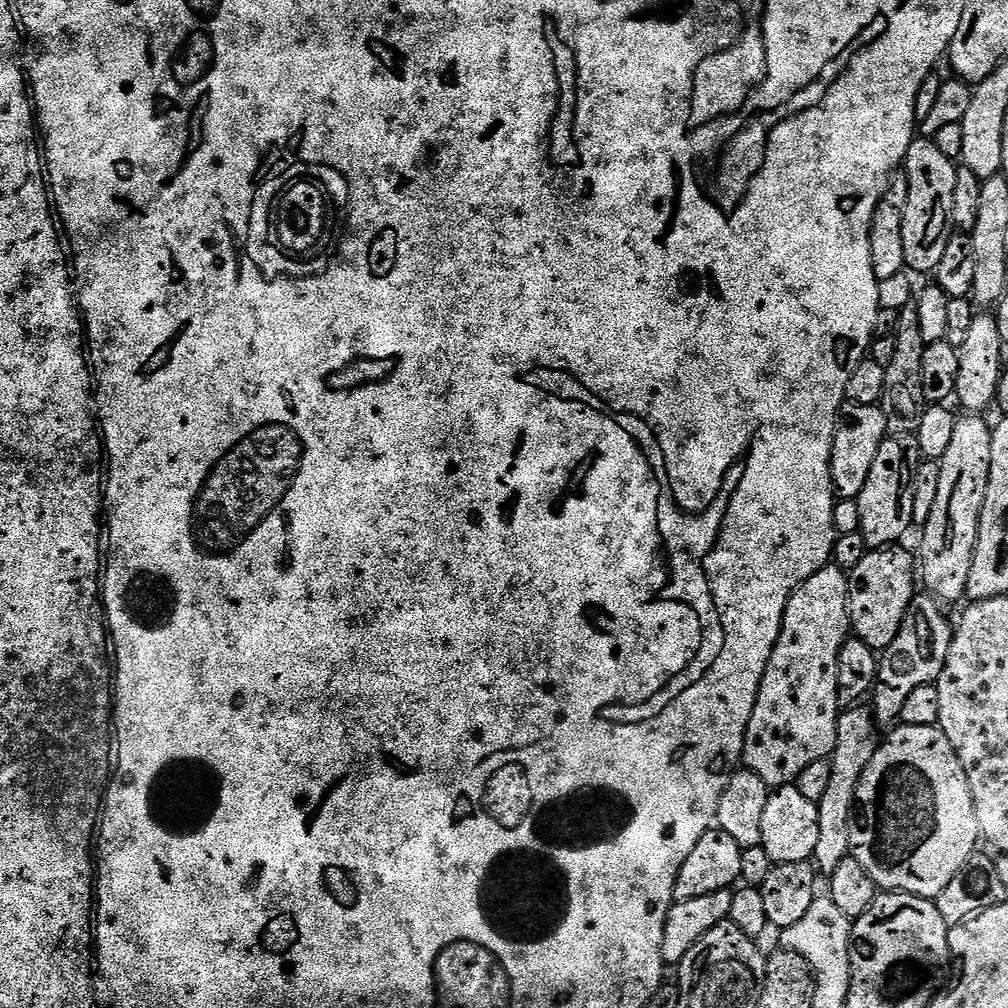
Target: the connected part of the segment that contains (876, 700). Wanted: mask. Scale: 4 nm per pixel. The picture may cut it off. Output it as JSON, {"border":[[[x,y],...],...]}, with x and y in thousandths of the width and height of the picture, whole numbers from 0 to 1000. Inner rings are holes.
{"border":[[[917,599],[914,603],[906,602],[891,633],[878,643],[872,652],[872,682],[863,690],[863,695],[865,694],[863,702],[870,719],[888,719],[895,708],[895,700],[898,699],[899,692],[903,692],[903,688],[911,685],[911,681],[928,679],[938,661],[946,623],[943,618],[940,620],[939,613],[928,603],[930,600],[925,599]]]}

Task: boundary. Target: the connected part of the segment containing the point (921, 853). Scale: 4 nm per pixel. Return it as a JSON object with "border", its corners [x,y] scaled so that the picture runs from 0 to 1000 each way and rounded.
{"border":[[[893,718],[886,721],[882,726],[885,727],[882,728],[881,735],[878,738],[876,735],[870,741],[867,752],[863,752],[863,760],[859,760],[859,764],[851,776],[849,801],[845,808],[845,818],[843,819],[843,847],[851,855],[855,855],[855,859],[859,859],[859,867],[863,867],[863,871],[867,871],[870,882],[898,885],[904,889],[914,889],[916,893],[928,894],[929,889],[935,887],[935,883],[938,883],[938,879],[942,879],[944,872],[959,859],[960,854],[969,844],[968,836],[973,836],[974,833],[970,808],[966,804],[966,792],[962,788],[962,776],[958,772],[958,764],[946,744],[946,740],[942,740],[942,732],[938,732],[938,728],[932,720]]]}

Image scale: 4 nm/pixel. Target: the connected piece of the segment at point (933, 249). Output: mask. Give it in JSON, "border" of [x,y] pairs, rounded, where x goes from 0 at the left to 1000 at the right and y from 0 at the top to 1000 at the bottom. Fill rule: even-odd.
{"border":[[[906,138],[901,156],[895,164],[896,174],[901,177],[901,191],[895,216],[895,248],[898,263],[906,271],[928,271],[931,260],[935,260],[935,252],[938,252],[938,244],[944,239],[948,168],[949,164],[938,157],[935,149],[929,147],[928,138]]]}

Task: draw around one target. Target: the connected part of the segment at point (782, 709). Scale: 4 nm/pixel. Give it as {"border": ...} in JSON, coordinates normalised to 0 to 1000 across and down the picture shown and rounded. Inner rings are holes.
{"border":[[[818,562],[782,595],[778,620],[740,724],[737,761],[752,768],[763,783],[789,779],[800,760],[822,753],[829,743],[829,711],[835,705],[831,653],[844,627],[841,568]]]}

